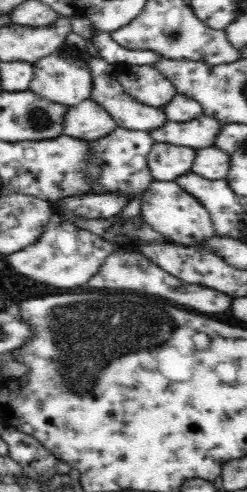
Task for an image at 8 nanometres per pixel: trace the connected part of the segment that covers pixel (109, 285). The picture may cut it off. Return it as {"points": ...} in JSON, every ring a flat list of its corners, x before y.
{"points":[[116,247,101,264,101,269,97,275,93,275,89,279,91,287,99,287,99,289,133,289,133,291,145,291,151,295,161,295,165,299,171,299,179,305,191,307,199,313,221,313,225,309,231,307,231,297,225,293,219,293,215,289,205,287,199,284,184,282,181,278,177,278,157,263,147,258,141,252,129,251,126,252,121,247]]}

